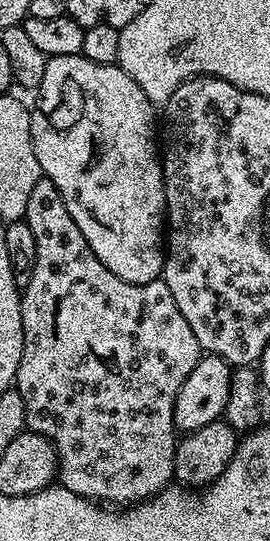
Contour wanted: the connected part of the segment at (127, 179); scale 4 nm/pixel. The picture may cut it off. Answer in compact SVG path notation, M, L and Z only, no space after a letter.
M81 54L69 55L68 57L49 56L44 65L44 81L40 81L40 85L36 89L37 95L38 104L33 104L30 113L30 132L32 133L32 145L36 153L36 161L40 161L40 169L43 176L50 179L52 185L56 185L56 189L68 209L68 213L72 213L72 221L76 221L76 229L80 229L80 233L84 233L84 241L88 241L92 253L96 253L99 261L112 273L116 273L116 277L120 277L120 281L150 283L153 279L159 278L164 262L166 186L162 180L160 147L156 142L156 123L154 127L155 104L150 103L148 97L144 97L144 89L140 89L140 85L136 85L136 81L132 81L132 77L128 77L128 73L124 73L122 67L112 63L96 65Z

